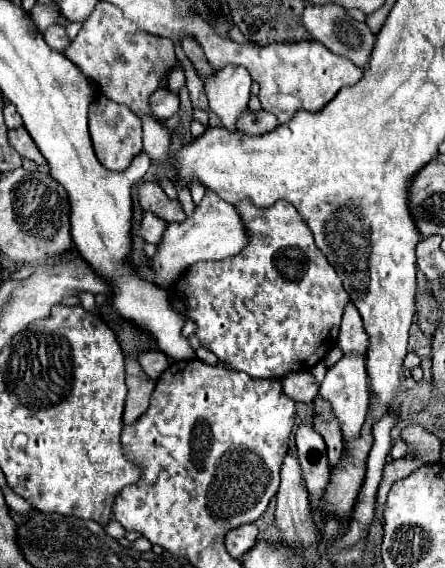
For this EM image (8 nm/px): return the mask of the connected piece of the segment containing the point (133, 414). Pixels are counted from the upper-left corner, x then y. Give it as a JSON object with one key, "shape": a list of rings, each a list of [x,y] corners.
{"shape":[[[141,375],[141,377],[127,377],[127,403],[125,403],[125,413],[123,413],[123,423],[129,425],[133,421],[137,421],[137,417],[141,417],[147,407],[149,407],[149,399],[151,393],[155,389],[155,381],[151,381],[149,377]]]}

